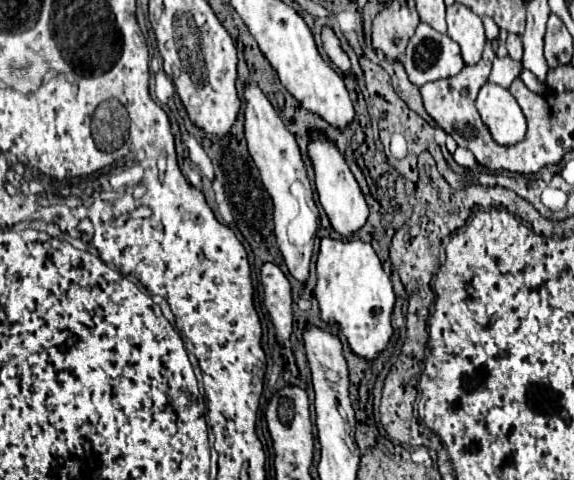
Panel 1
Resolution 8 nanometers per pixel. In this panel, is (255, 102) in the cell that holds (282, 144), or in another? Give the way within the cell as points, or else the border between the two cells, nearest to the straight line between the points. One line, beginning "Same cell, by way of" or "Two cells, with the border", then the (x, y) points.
Same cell, by way of (269, 130)

